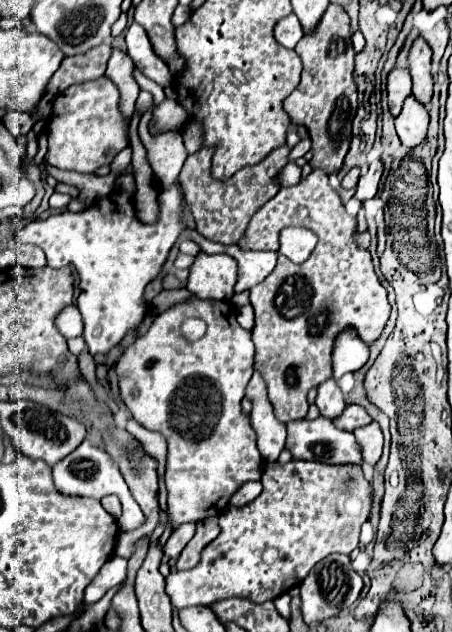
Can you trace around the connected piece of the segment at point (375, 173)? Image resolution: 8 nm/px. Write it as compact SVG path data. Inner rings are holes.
M376 159L376 161L370 163L368 171L364 175L360 175L360 181L356 185L356 195L354 195L360 203L364 203L364 201L368 201L368 199L372 199L376 195L378 181L382 177L382 169L384 169L382 163Z

